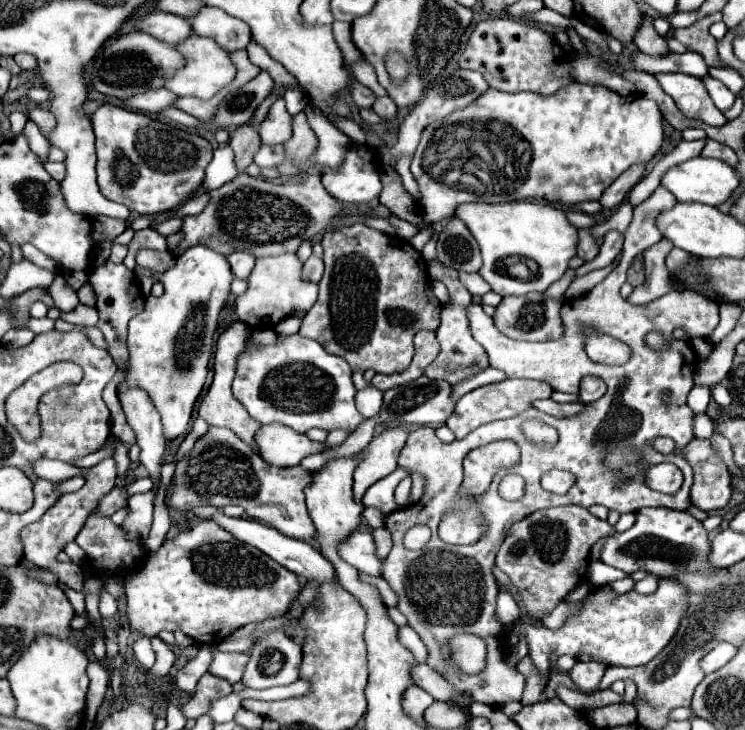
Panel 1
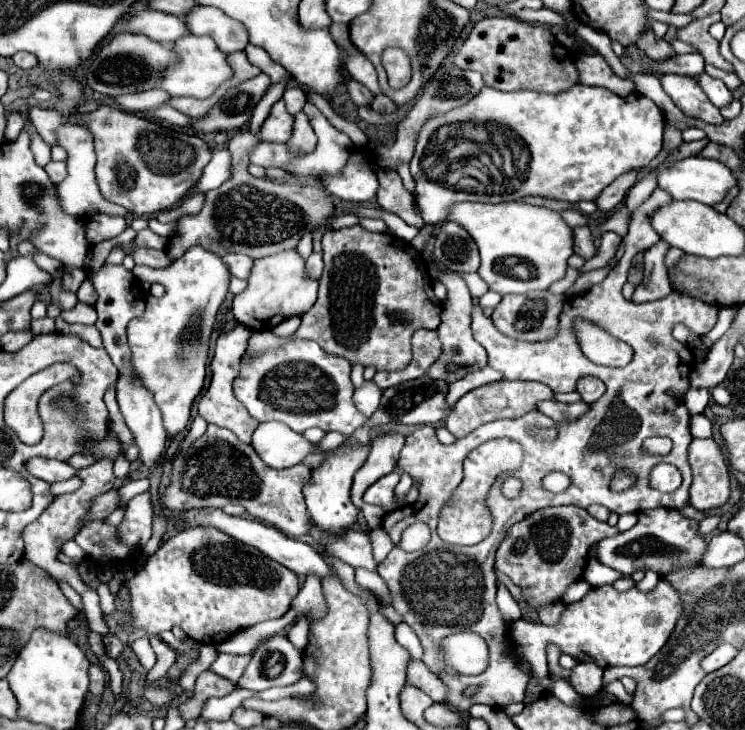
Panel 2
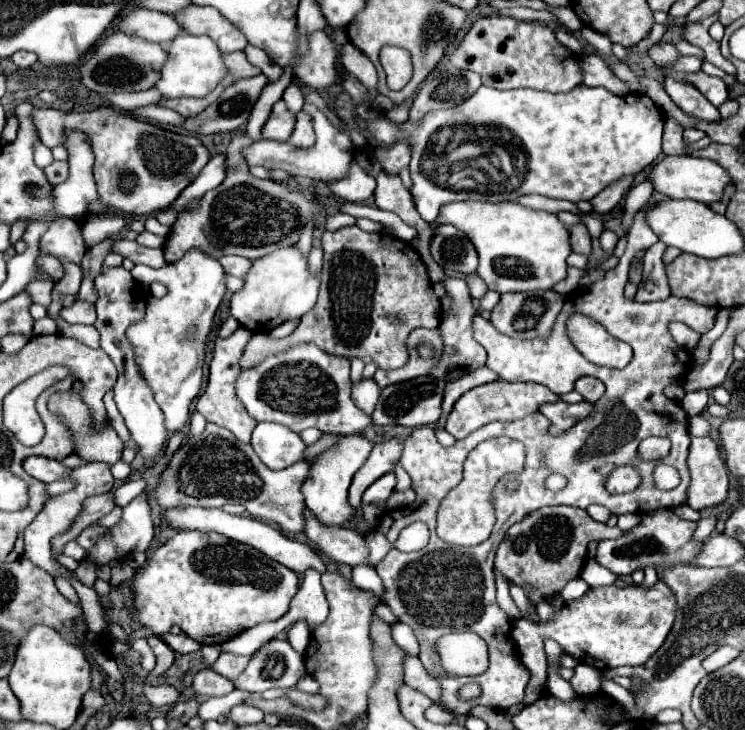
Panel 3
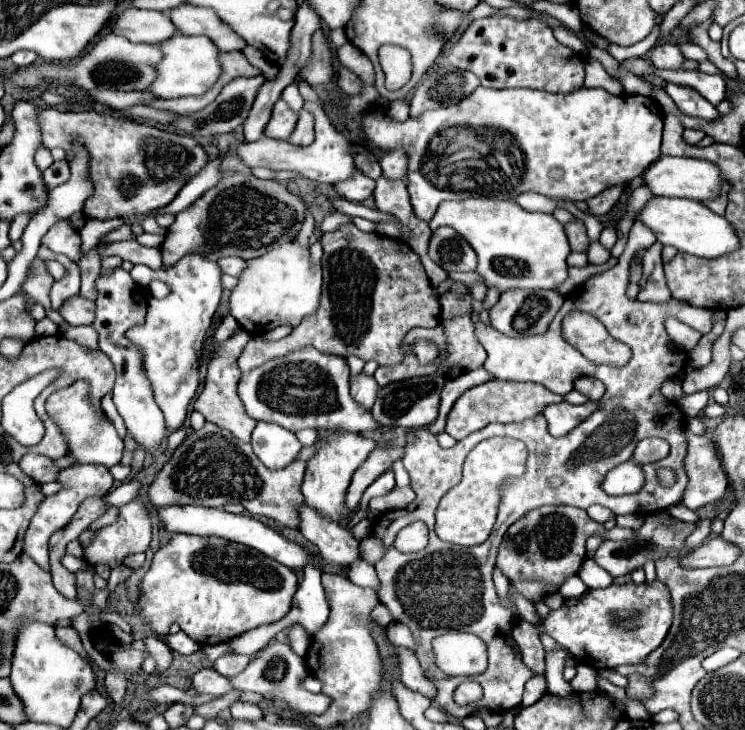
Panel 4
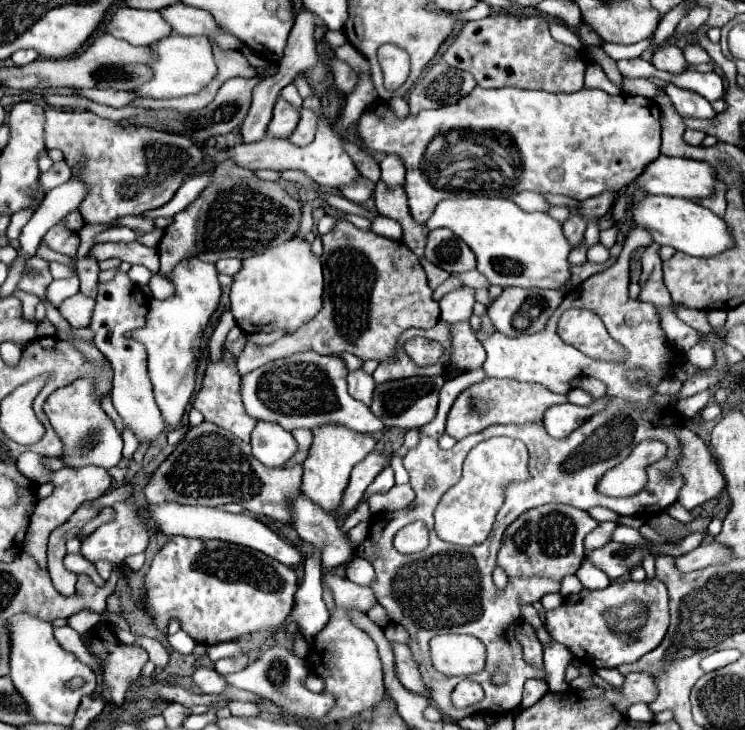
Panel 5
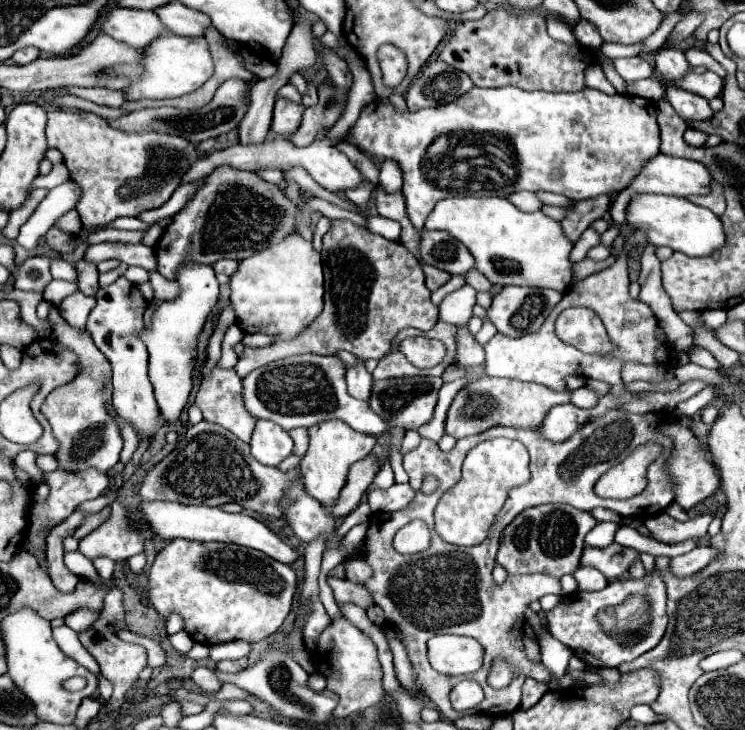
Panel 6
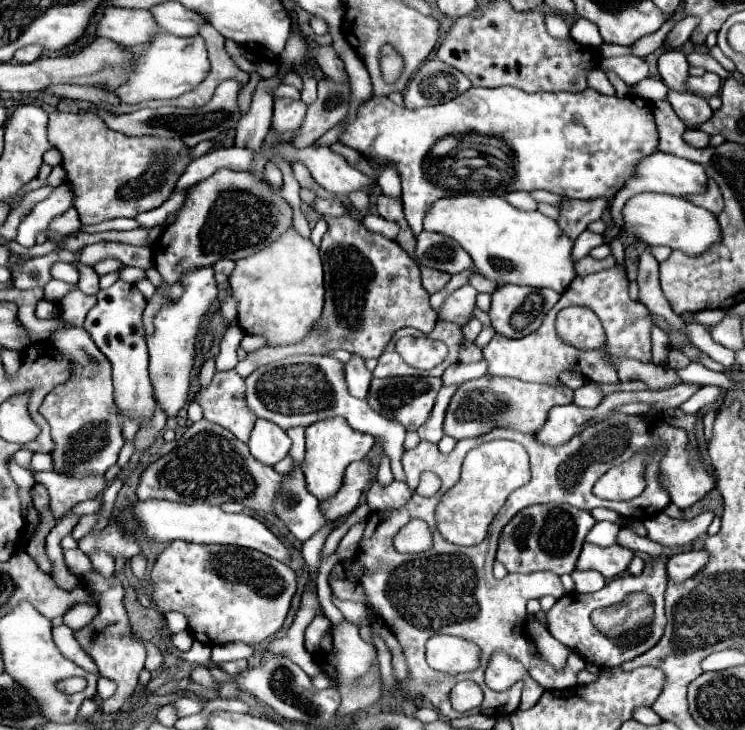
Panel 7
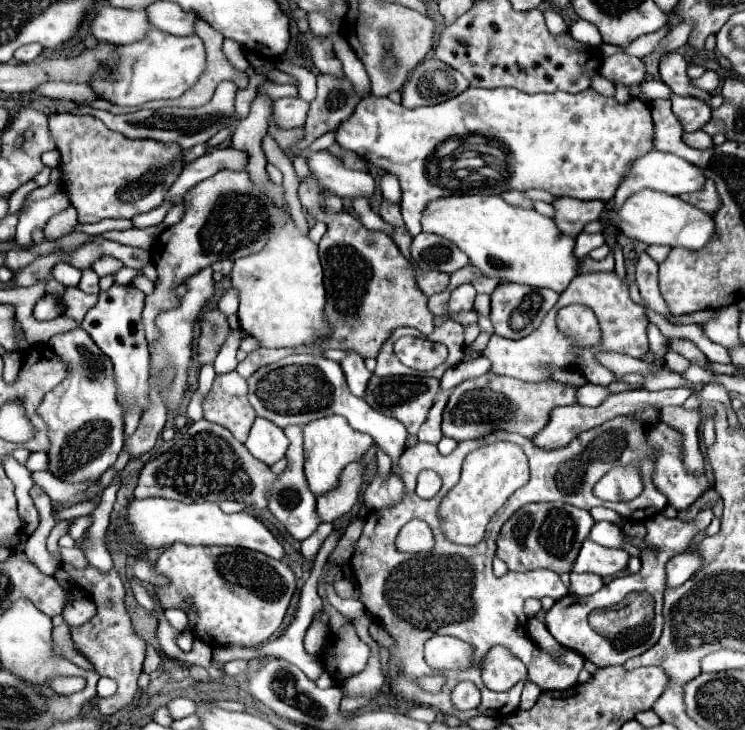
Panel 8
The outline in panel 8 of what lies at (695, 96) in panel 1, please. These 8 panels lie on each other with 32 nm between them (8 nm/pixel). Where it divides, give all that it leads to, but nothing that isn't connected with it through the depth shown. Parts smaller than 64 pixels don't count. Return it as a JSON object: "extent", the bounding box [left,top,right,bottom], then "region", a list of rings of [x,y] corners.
{"extent":[672,94,710,132],"region":[[[672,94],[672,112],[680,120],[684,132],[702,130],[702,126],[710,120],[710,106],[698,98],[676,96]]]}

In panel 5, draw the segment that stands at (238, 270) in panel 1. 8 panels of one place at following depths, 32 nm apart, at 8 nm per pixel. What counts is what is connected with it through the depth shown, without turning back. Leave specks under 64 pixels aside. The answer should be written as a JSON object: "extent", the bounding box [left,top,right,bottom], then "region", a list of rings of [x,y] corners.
{"extent":[216,258,242,276],"region":[[[228,258],[228,260],[218,260],[218,262],[216,262],[216,268],[218,268],[220,274],[234,276],[234,274],[240,270],[240,264],[242,264],[242,260],[238,260],[238,258]]]}

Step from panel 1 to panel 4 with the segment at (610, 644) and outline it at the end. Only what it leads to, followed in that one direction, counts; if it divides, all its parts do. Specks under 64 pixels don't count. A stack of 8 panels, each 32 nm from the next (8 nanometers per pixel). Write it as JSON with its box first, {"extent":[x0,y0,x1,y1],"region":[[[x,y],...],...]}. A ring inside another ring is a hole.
{"extent":[513,582,672,706],"region":[[[626,582],[626,584],[610,584],[608,588],[598,588],[598,590],[586,590],[580,598],[576,600],[566,600],[562,604],[562,608],[548,612],[548,616],[544,618],[544,622],[540,626],[532,626],[524,620],[520,620],[521,624],[517,624],[518,635],[516,636],[513,628],[513,639],[520,646],[522,660],[528,668],[532,668],[534,672],[538,672],[534,678],[530,678],[526,682],[526,690],[524,690],[524,700],[522,706],[532,706],[534,702],[538,702],[547,691],[545,680],[545,650],[540,640],[540,632],[546,632],[548,636],[552,636],[562,648],[566,648],[572,658],[578,664],[588,664],[596,670],[600,668],[618,668],[622,664],[638,664],[642,662],[652,650],[656,650],[670,624],[672,624],[672,604],[670,604],[670,594],[668,588],[658,582],[658,584],[634,584],[634,582]],[[616,610],[634,610],[636,616],[640,616],[640,628],[620,628],[614,624],[612,614]]]}

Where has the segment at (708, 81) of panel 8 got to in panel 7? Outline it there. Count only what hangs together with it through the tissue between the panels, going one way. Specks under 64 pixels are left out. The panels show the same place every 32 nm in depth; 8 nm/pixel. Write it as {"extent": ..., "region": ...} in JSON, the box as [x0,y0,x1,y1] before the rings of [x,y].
{"extent":[688,72,722,96],"region":[[[706,72],[706,74],[702,74],[702,76],[698,76],[698,78],[688,78],[688,88],[690,90],[694,90],[694,92],[700,92],[700,94],[704,94],[704,96],[714,96],[714,94],[718,94],[718,90],[720,90],[720,86],[722,86],[722,80],[720,80],[720,76],[718,74],[714,74],[714,72]]]}

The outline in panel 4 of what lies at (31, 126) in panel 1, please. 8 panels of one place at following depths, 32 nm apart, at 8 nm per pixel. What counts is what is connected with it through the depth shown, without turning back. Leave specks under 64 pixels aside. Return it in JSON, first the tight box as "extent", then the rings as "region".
{"extent":[35,146,52,172],"region":[[[42,146],[35,155],[35,162],[38,168],[44,172],[46,168],[52,166],[52,156],[50,156],[50,150]]]}

